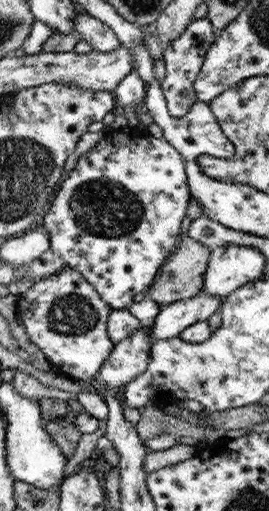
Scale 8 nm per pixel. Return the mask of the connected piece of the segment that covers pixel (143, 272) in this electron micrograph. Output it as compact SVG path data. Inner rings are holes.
M127 126L121 132L109 131L78 158L73 171L63 179L59 192L52 198L51 208L41 224L49 232L52 251L58 252L68 266L80 271L113 310L125 310L135 303L135 295L147 292L165 258L171 254L173 244L180 240L181 222L191 195L185 162L179 151L146 130Z

